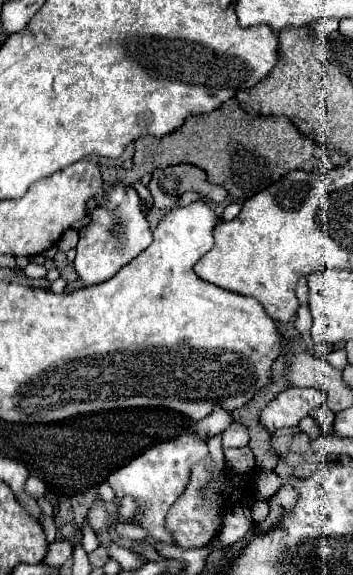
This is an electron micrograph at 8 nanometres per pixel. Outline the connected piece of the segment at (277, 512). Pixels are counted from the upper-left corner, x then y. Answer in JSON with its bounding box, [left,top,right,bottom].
[255,501,283,532]

